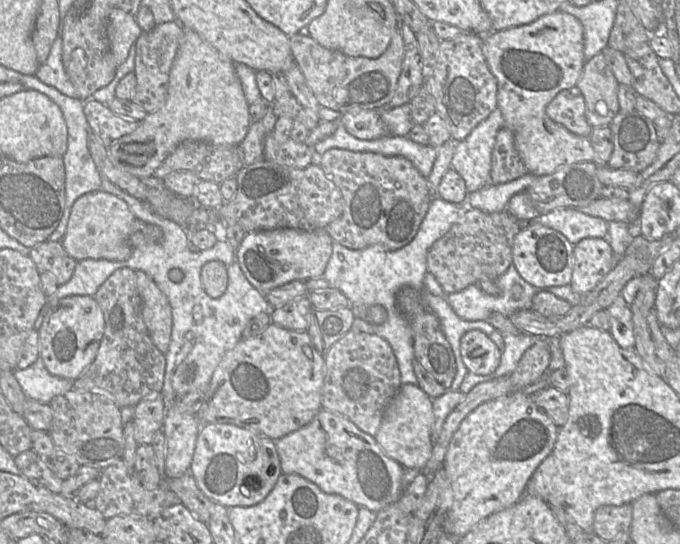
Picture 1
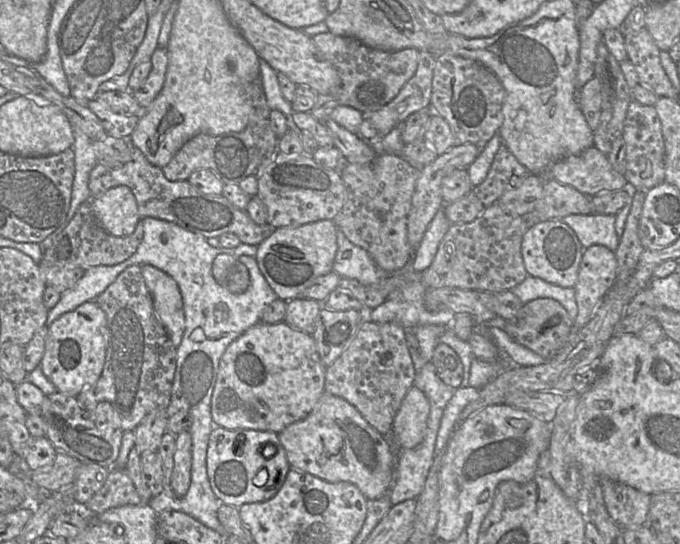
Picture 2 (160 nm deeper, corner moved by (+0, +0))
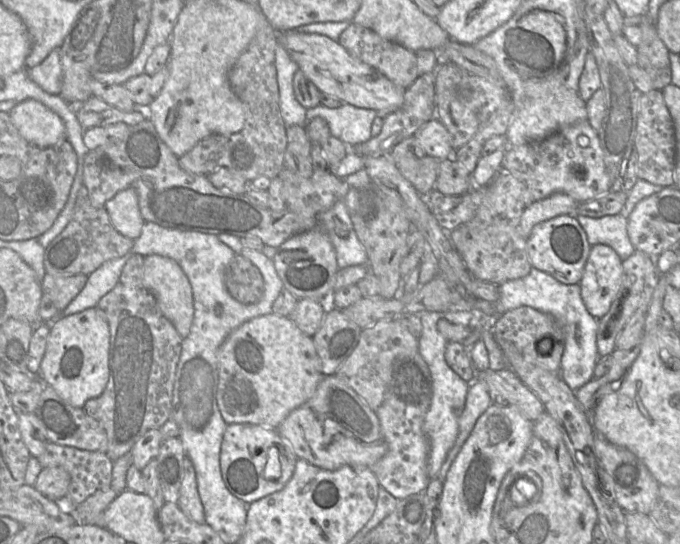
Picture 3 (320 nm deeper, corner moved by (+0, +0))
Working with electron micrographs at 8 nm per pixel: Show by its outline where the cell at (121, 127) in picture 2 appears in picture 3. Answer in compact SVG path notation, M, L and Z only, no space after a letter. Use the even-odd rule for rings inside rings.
M96 96L90 97L81 104L76 116L84 129L110 126L119 122L134 126L144 120L144 116L139 111L120 111Z

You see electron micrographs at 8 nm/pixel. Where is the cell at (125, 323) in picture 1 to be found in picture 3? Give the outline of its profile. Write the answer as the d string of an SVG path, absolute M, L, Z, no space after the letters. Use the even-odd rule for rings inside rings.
M132 254L124 265L116 286L97 304L97 308L107 318L110 331L109 380L103 393L89 399L83 409L105 430L108 439L106 454L112 462L130 454L134 444L148 430L160 429L171 418L174 381L182 351L183 338L162 314L153 293L143 284L144 258L140 254Z

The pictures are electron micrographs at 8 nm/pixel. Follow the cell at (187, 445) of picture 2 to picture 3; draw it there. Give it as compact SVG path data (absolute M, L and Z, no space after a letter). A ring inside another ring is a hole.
M187 457L184 460L184 477L179 489L177 505L189 520L199 524L205 523L204 508L197 490L195 470L191 460Z

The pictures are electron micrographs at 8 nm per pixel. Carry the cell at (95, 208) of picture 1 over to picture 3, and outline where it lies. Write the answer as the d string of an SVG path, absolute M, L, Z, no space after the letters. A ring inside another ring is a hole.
M127 188L118 192L104 206L113 227L122 235L136 240L145 223L139 206L138 194L135 189Z

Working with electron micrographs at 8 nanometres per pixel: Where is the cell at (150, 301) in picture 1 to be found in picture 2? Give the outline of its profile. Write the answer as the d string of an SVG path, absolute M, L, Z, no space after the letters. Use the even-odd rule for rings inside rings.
M149 264L141 265L145 284L151 293L155 314L175 347L182 341L185 315L182 296L176 281Z

